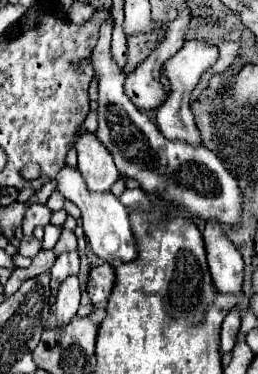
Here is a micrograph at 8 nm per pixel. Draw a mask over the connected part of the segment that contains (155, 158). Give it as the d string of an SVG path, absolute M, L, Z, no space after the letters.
M108 20L100 30L92 64L96 76L100 76L100 126L96 136L112 152L116 168L120 174L138 180L144 192L156 190L164 196L164 200L172 202L182 212L190 212L192 216L200 216L204 220L208 220L210 214L210 218L236 228L242 222L242 192L236 178L208 148L194 148L186 142L170 142L168 138L162 138L160 130L148 120L148 116L130 102L130 98L124 94L124 72L116 66L110 54L110 34L112 20Z

